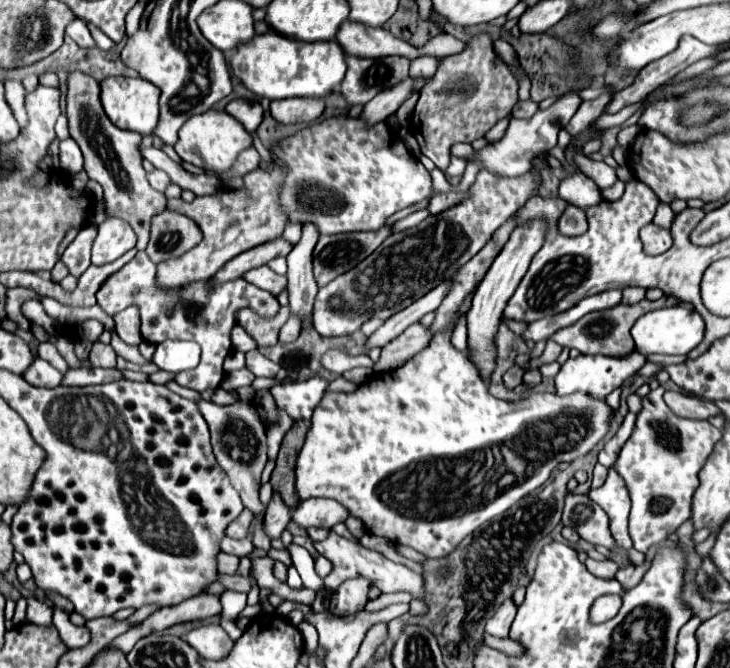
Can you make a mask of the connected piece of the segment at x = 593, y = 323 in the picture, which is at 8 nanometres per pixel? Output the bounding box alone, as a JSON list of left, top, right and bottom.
[550,296,678,356]

